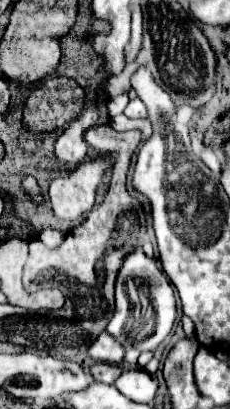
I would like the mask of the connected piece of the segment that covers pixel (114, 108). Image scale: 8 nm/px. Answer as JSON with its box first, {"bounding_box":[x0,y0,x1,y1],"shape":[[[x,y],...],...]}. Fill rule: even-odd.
{"bounding_box":[106,94,128,116],"shape":[[[122,94],[116,98],[110,98],[106,104],[109,111],[109,115],[113,116],[115,114],[122,113],[123,108],[128,104],[128,102],[128,94]]]}

